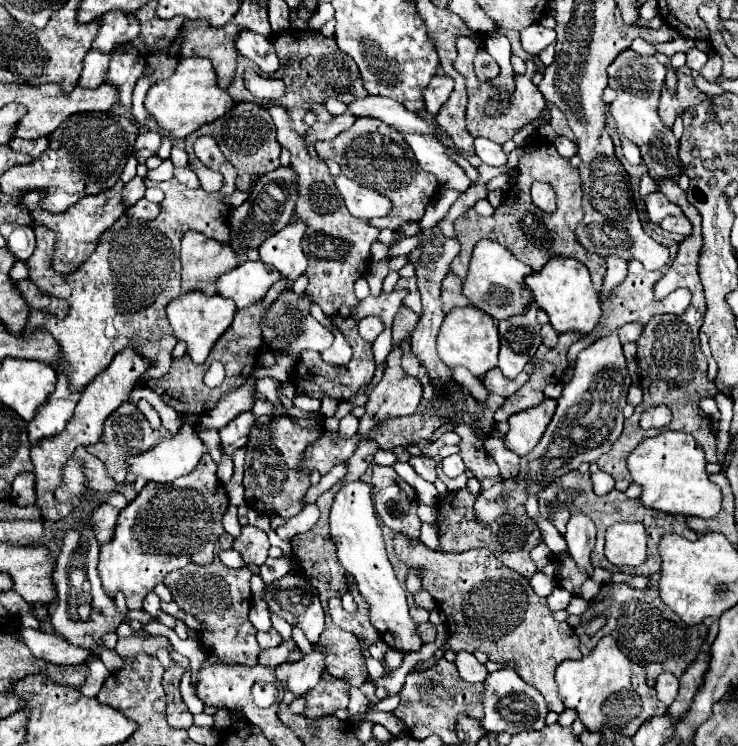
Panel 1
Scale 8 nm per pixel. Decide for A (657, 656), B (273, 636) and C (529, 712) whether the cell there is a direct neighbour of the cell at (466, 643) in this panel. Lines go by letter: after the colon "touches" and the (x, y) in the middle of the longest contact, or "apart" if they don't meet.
A: touches (578, 641)
B: apart
C: touches (522, 678)

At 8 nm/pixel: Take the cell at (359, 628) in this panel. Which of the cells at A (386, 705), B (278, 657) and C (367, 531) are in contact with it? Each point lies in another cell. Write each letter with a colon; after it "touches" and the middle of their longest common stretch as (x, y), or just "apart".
A: apart
B: apart
C: touches (368, 610)

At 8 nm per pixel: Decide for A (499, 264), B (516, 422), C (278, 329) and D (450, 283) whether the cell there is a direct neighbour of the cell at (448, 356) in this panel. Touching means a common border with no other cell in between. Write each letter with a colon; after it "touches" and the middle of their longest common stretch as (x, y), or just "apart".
A: touches (484, 311)
B: apart
C: apart
D: touches (457, 307)

